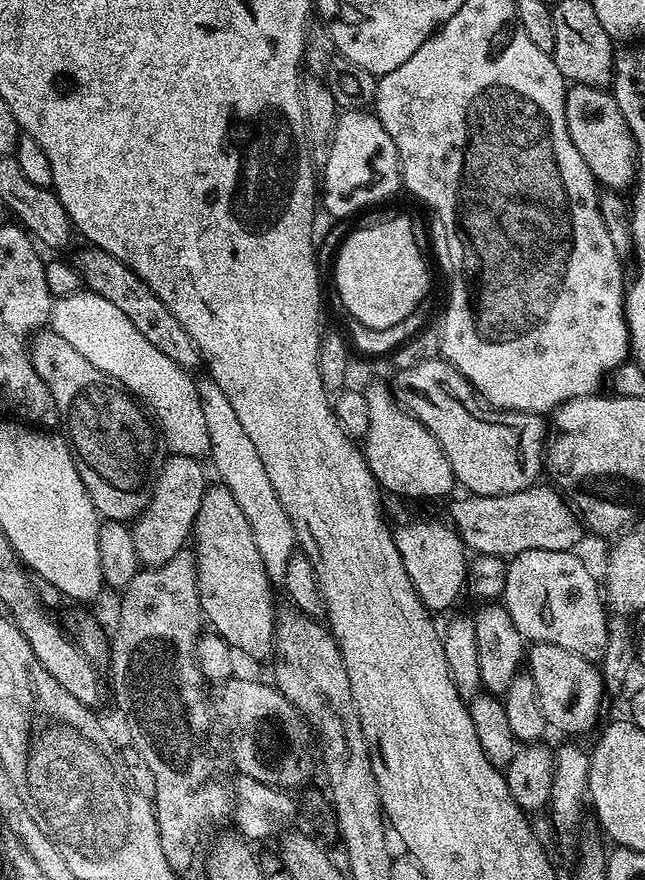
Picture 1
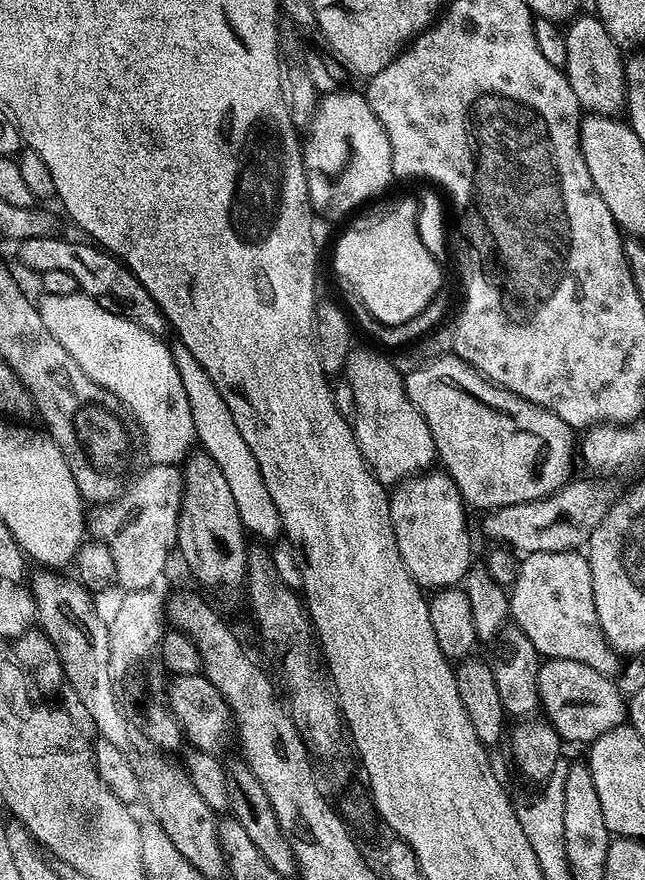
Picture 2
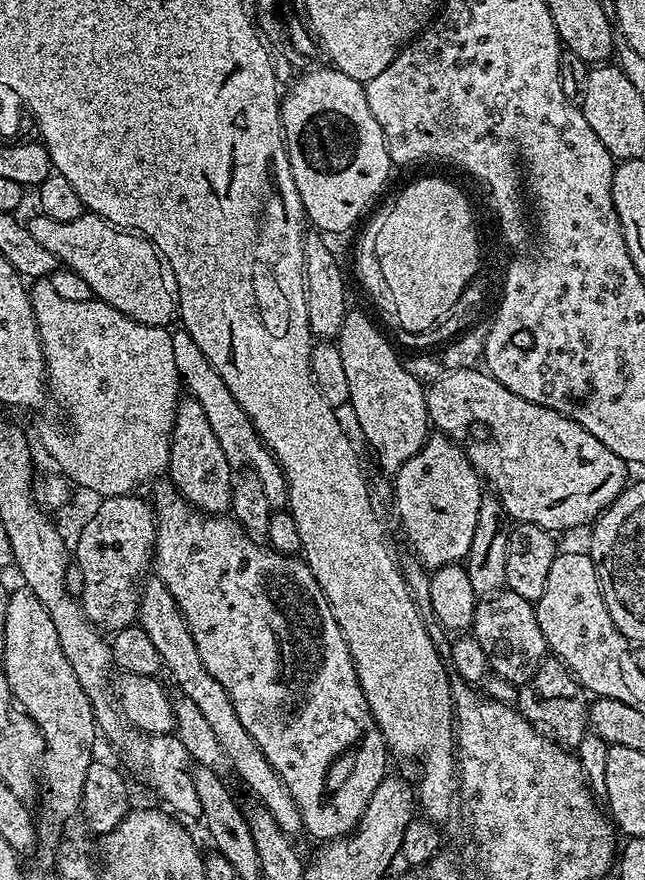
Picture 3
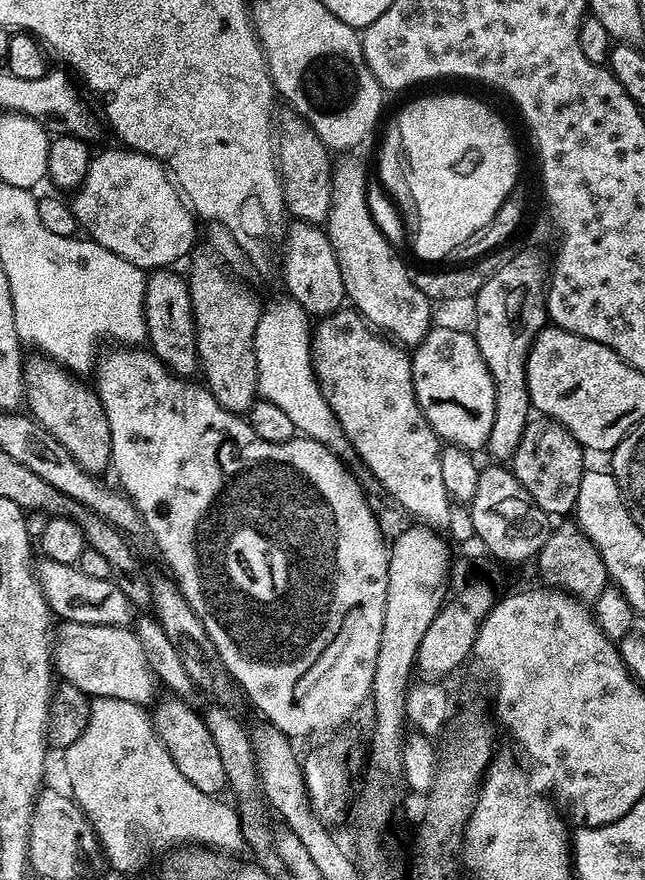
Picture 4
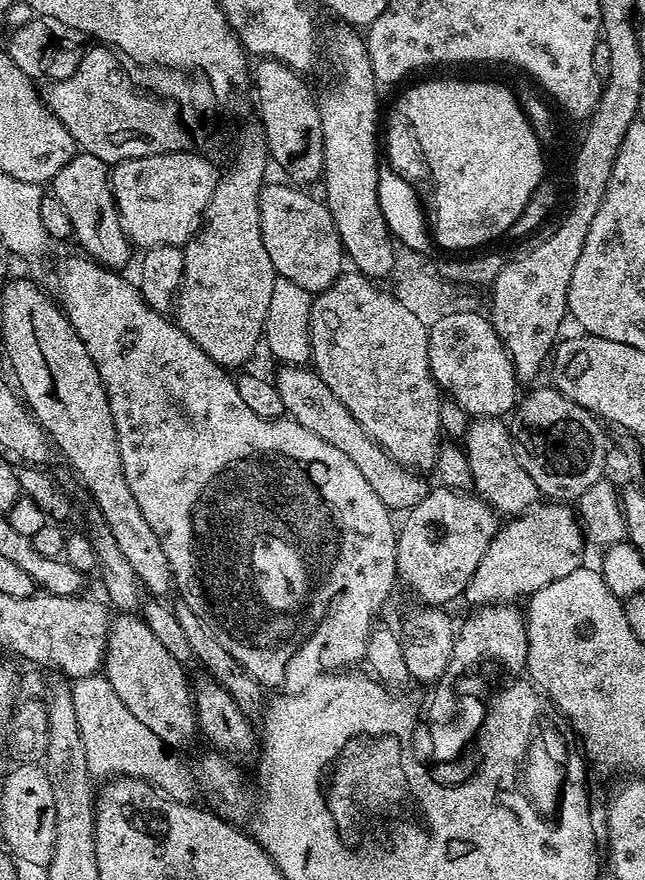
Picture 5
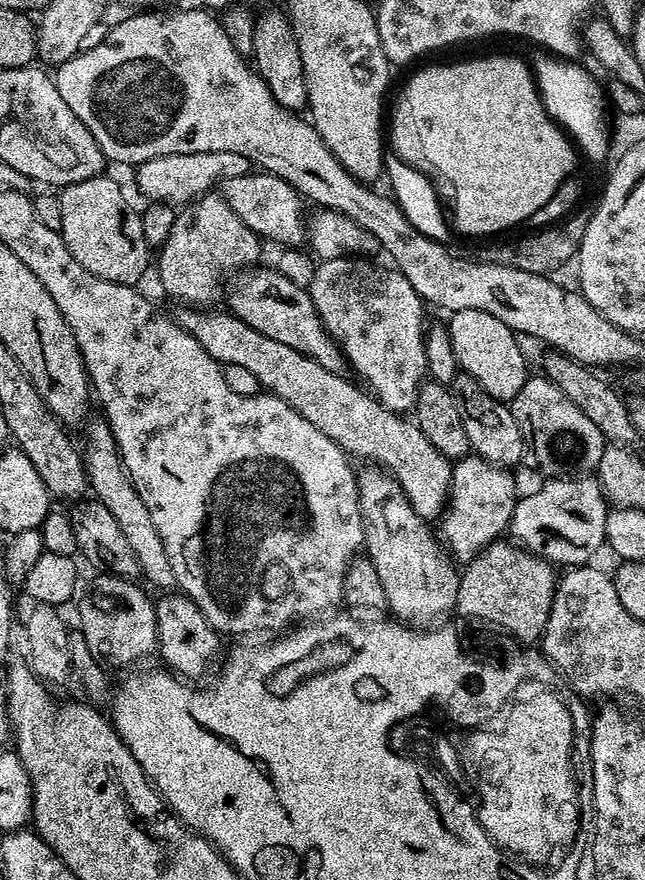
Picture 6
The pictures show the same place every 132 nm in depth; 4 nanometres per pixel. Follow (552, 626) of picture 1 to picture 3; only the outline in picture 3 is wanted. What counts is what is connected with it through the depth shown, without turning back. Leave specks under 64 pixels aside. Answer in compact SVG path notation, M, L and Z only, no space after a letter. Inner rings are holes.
M561 551L554 558L550 566L550 574L546 574L546 582L542 590L542 598L534 602L536 609L535 627L538 626L539 635L544 636L547 647L569 669L575 673L580 672L578 676L579 683L589 688L597 697L606 699L622 700L626 695L625 686L621 681L621 667L619 662L626 655L626 641L616 625L612 623L610 614L607 612L606 602L603 600L602 590L598 578L598 567L596 561L590 557L587 551L582 552L564 552Z

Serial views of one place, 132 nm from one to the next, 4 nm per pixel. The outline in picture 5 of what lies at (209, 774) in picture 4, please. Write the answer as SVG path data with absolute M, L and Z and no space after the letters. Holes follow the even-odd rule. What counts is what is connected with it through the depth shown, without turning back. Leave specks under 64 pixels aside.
M116 614L108 625L108 641L104 651L102 675L114 686L114 694L122 698L126 710L142 722L142 726L154 730L169 749L181 750L198 736L194 692L188 689L184 677L185 665L178 663L174 654L154 638L154 630L146 626L136 614Z

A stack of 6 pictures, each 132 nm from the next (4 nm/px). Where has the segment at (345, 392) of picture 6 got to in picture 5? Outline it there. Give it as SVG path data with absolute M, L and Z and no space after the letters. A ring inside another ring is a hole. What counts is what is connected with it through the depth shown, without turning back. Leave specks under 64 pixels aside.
M290 364L280 369L282 369L281 372L274 376L274 383L278 395L282 397L285 413L296 420L298 426L306 426L310 434L318 434L322 442L330 442L330 446L342 450L342 454L346 454L346 458L350 458L350 462L354 462L354 466L362 470L362 478L370 482L374 494L378 494L378 498L382 498L382 502L390 510L397 510L396 508L407 510L418 502L422 502L422 498L430 490L430 484L419 480L416 477L419 475L415 471L405 468L396 460L391 460L371 440L366 430L362 430L362 426L358 424L358 418L354 418L354 414L350 414L350 410L346 410L346 406L342 406L338 398L334 398L330 386L322 382L318 373L311 367L298 364Z

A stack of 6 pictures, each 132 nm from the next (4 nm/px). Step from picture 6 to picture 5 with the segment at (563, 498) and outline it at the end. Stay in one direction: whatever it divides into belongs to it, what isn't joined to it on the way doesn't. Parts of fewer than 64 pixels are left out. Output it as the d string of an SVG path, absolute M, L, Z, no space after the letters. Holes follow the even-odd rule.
M537 502L519 516L513 516L507 522L501 523L495 538L491 540L490 546L483 554L478 569L467 583L463 595L465 602L472 604L470 606L511 603L516 601L516 598L526 598L538 589L544 589L550 582L558 581L559 578L564 578L567 574L572 574L574 570L583 567L586 537L577 513L573 509L571 512L568 508L571 507L564 502Z

